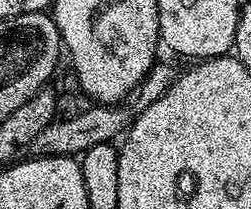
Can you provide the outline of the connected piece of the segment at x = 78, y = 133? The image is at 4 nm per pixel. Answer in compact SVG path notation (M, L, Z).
M155 63L148 71L146 78L135 87L127 100L117 105L91 104L89 106L91 109L76 114L71 121L56 119L51 125L44 127L44 131L40 131L40 135L36 135L29 152L35 157L77 158L79 155L87 153L92 147L113 142L115 140L113 137L121 138L138 114L143 113L148 107L152 107L152 103L156 103L156 99L160 99L160 95L164 95L170 90L175 76L176 69L173 69L172 66Z

